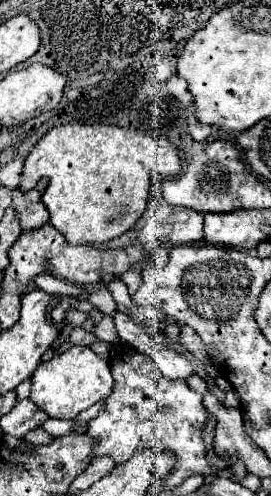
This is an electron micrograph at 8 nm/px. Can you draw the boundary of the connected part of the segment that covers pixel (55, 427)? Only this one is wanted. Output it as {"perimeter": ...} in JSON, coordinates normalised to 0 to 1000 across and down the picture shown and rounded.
{"perimeter":[[[181,843],[166,851],[166,859],[151,859],[159,867],[173,867],[188,879],[240,879],[240,875],[269,875],[284,855],[277,847],[203,847],[203,843]]]}

